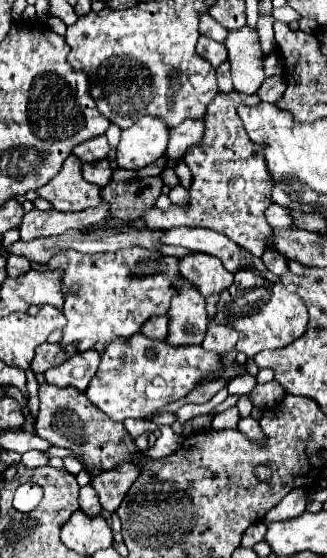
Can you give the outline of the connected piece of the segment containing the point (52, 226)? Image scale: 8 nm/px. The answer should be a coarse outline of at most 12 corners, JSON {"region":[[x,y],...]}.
{"region":[[110,205],[94,209],[30,211],[20,233],[22,241],[62,235],[108,217]]}

